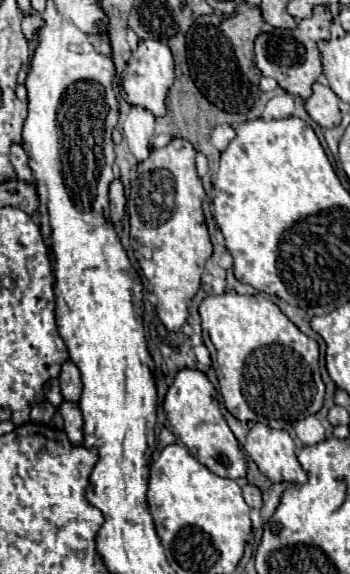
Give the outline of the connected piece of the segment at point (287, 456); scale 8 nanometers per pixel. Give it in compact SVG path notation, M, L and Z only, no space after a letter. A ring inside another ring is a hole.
M255 423L243 447L257 463L259 471L273 483L307 481L307 473L295 457L295 443L287 431L277 431L263 423Z

